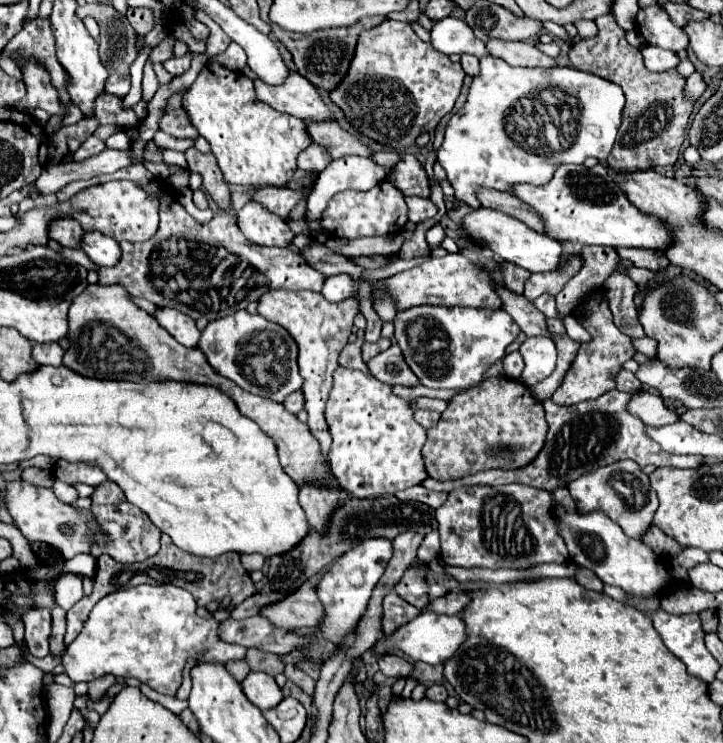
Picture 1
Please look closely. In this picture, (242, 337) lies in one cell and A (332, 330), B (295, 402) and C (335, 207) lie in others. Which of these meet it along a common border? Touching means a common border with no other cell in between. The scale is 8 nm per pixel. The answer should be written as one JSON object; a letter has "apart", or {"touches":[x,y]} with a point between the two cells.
{"A":{"touches":[294,342]},"B":{"touches":[290,394]},"C":"apart"}

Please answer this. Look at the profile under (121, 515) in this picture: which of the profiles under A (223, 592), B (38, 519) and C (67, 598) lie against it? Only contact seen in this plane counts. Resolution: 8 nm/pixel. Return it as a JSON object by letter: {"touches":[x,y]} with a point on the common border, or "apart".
{"A":{"touches":[132,562]},"B":{"touches":[94,520]},"C":"apart"}

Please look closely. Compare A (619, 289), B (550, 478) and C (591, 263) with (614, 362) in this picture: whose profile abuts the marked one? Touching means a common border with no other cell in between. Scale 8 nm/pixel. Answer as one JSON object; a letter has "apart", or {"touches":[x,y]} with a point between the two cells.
{"A":{"touches":[611,315]},"B":{"touches":[581,400]},"C":{"touches":[583,296]}}

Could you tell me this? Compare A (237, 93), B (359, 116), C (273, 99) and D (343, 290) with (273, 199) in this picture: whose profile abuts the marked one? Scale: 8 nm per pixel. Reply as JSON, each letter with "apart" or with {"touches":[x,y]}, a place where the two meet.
{"A":{"touches":[276,186]},"B":"apart","C":"apart","D":"apart"}

